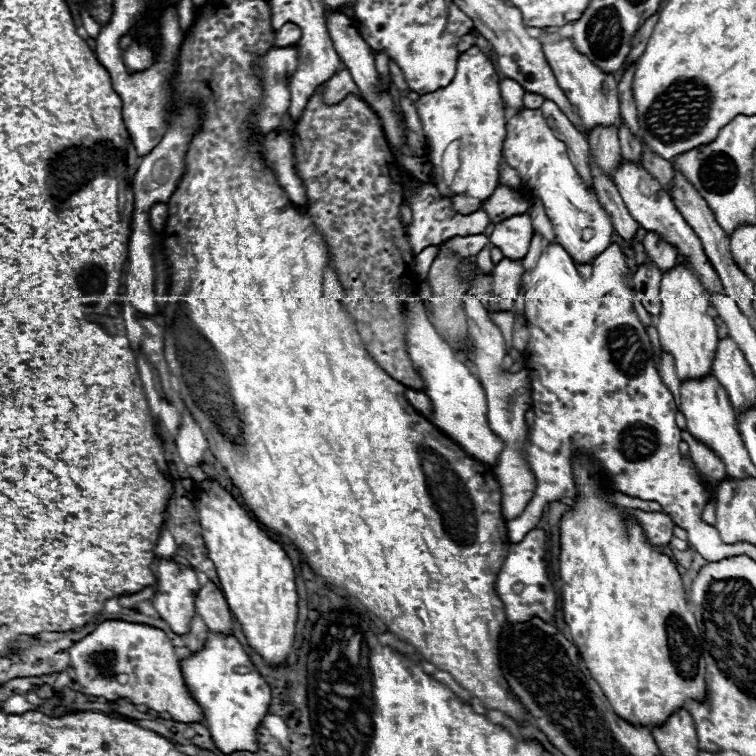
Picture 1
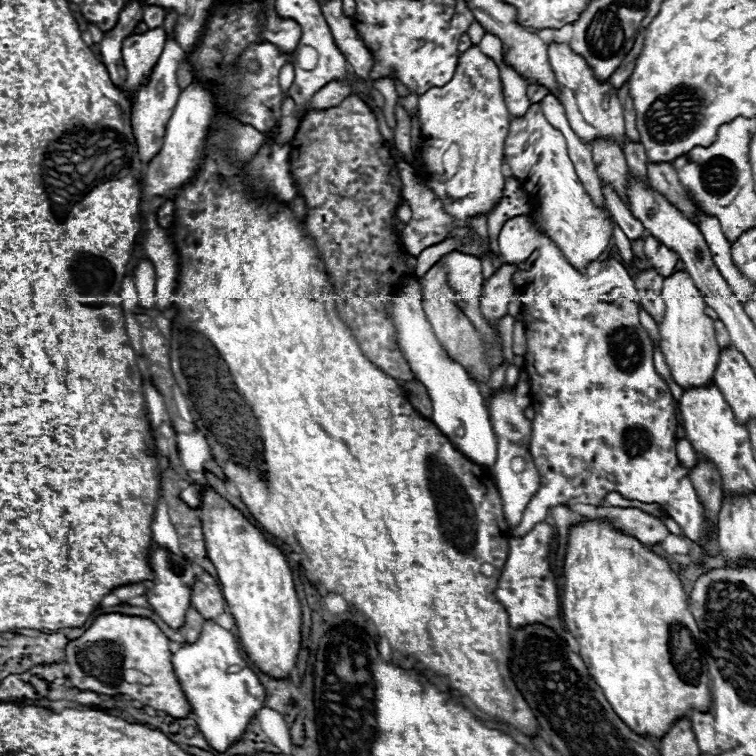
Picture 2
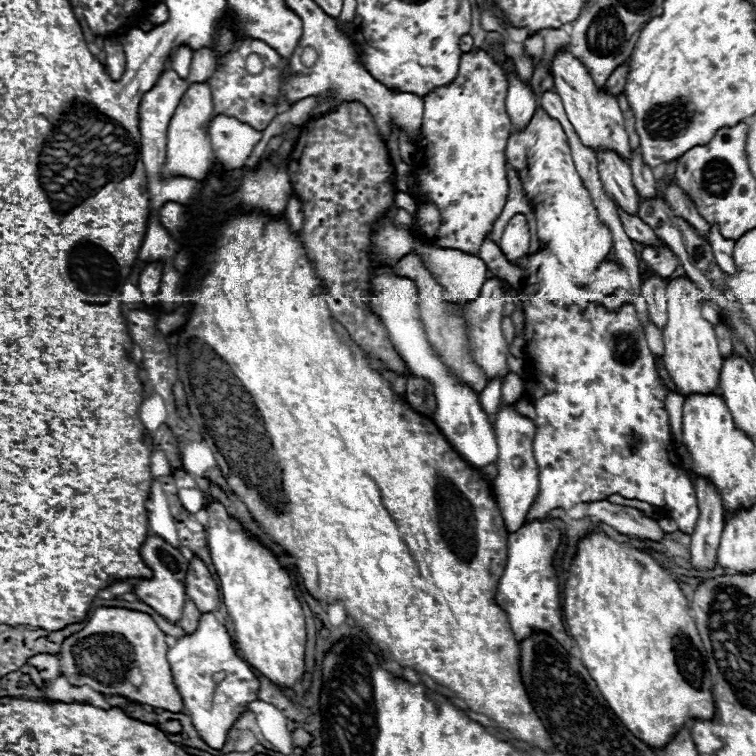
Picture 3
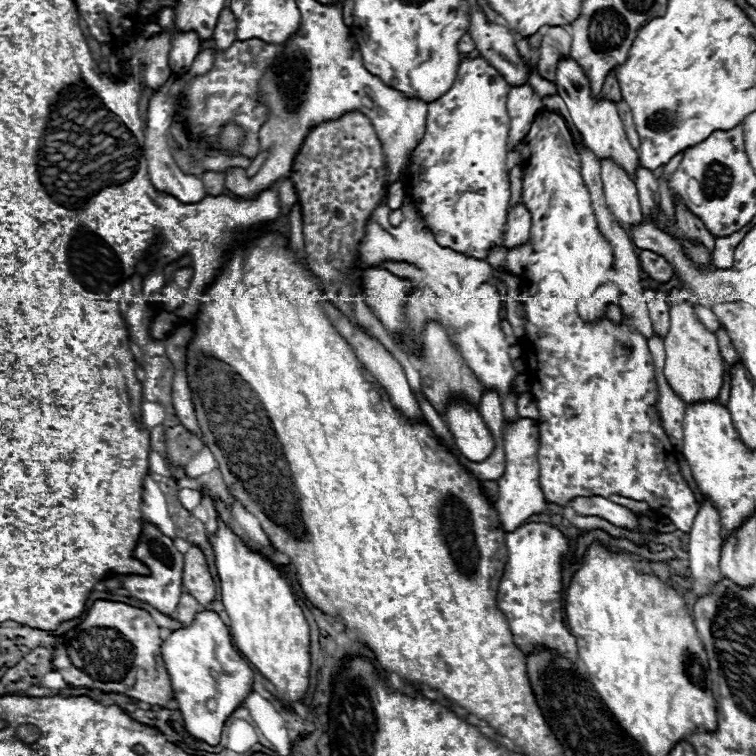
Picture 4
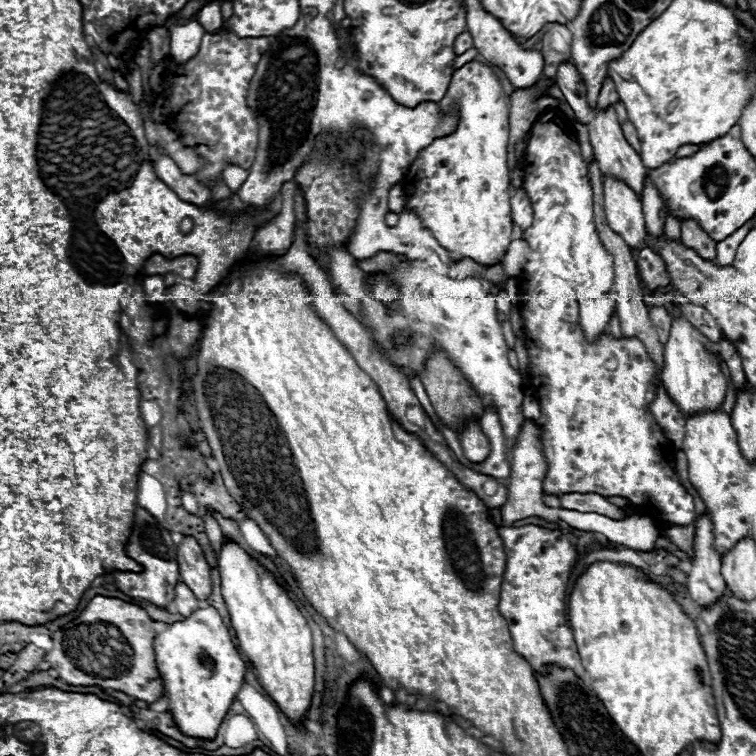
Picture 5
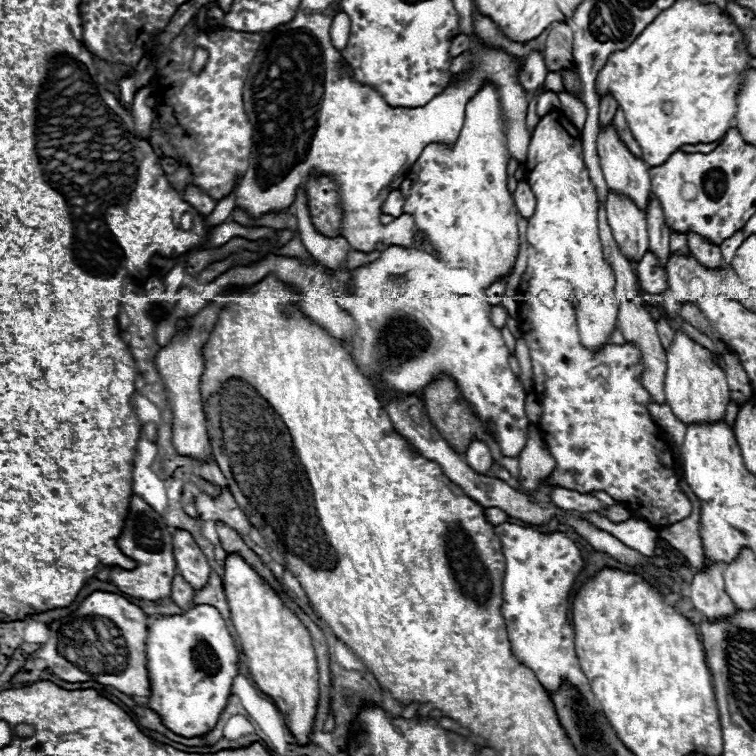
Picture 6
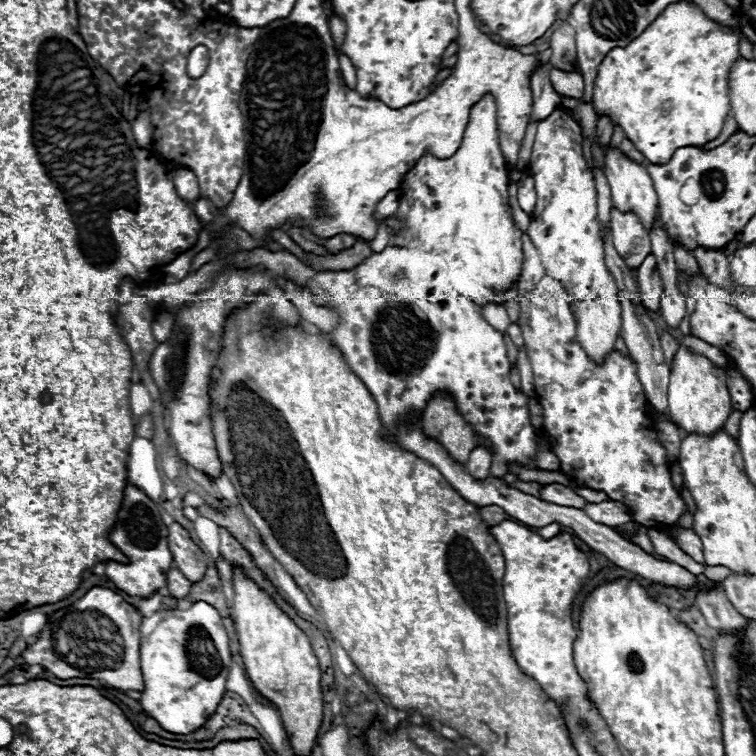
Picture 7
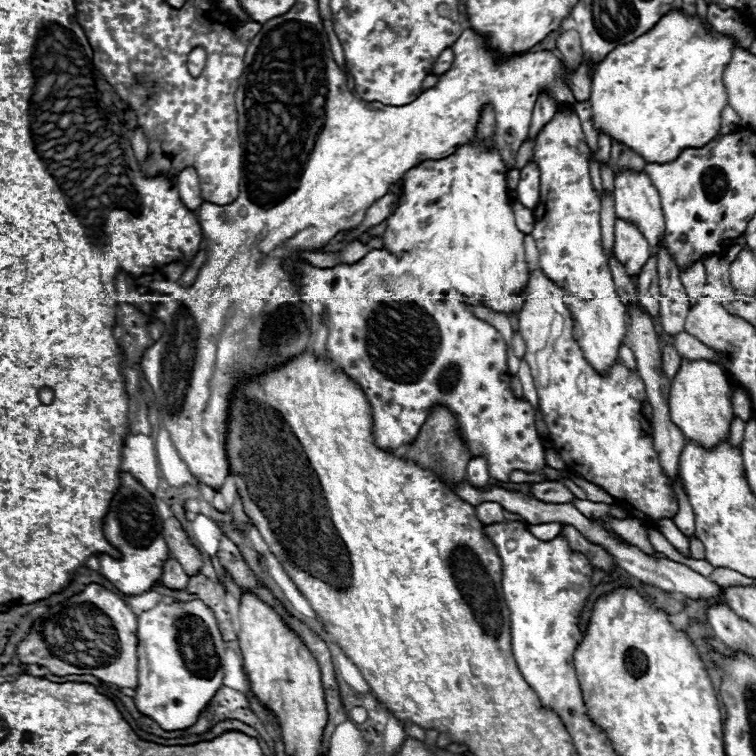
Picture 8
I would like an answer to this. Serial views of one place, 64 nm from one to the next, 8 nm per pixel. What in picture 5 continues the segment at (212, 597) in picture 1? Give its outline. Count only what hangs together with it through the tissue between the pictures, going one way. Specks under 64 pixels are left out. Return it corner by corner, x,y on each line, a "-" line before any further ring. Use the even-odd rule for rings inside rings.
184,536
178,546
176,560
180,566
180,580
196,594
198,600
204,600
212,592
210,566
202,554
202,548
192,536

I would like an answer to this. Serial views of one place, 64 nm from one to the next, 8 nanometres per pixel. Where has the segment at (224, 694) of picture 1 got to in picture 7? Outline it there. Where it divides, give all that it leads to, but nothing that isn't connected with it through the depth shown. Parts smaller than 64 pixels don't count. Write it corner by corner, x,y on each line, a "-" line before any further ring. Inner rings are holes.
194,602
188,610
156,610
142,618
140,626
140,666
142,666
142,678
144,678
144,690
142,698
138,700
142,710
154,718
164,730
174,734
188,734
196,728
200,728
208,714
216,710
216,702
220,702
224,690
226,690
226,678
228,678
228,664
230,664
230,646
228,646
228,634
222,626
222,620
206,602

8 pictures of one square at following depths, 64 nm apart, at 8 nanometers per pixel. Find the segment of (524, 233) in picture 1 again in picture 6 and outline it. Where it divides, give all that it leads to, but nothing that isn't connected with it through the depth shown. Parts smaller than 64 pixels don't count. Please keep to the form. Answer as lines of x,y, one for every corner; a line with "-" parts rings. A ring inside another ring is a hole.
520,180
518,188
514,192
514,204
518,208
518,214
524,218
530,218
534,214
534,206
536,206
536,196
528,184
528,180

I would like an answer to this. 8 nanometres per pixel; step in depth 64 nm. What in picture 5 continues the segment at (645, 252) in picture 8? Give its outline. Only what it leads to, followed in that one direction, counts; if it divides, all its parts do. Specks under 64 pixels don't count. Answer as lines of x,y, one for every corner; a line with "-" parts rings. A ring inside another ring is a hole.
604,176
604,208
608,226
618,232
632,252
646,248
646,224
642,214
642,204
624,182

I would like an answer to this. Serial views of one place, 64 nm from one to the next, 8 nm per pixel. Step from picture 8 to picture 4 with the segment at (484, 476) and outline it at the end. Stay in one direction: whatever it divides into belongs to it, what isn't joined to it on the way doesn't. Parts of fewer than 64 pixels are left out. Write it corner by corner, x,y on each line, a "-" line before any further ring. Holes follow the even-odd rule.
452,402
448,406
446,424
456,440
458,450
472,462
486,460
494,450
492,434
488,432
486,424
478,410
472,410
464,402

